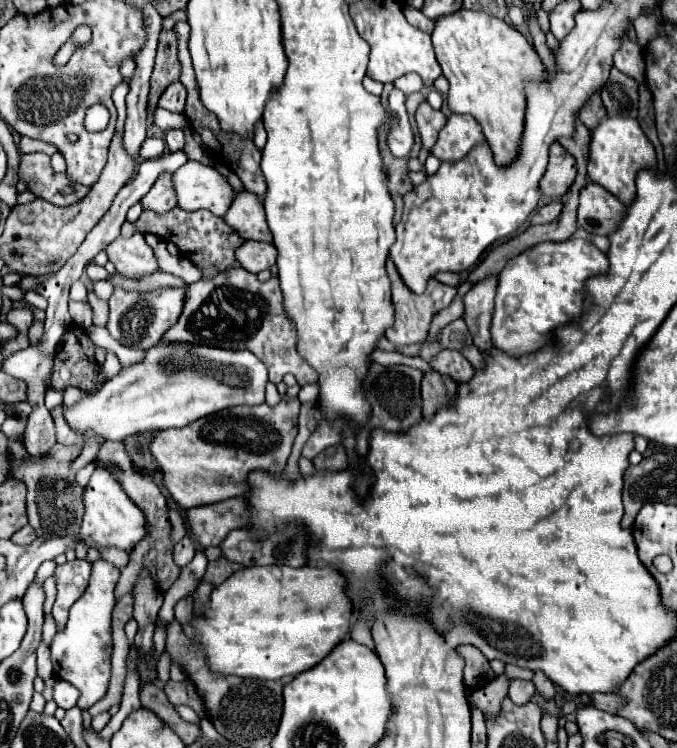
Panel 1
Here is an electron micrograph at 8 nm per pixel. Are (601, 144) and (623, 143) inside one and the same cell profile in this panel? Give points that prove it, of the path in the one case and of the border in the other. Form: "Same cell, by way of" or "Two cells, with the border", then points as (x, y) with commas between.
Same cell, by way of (611, 142)

